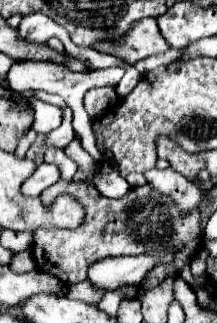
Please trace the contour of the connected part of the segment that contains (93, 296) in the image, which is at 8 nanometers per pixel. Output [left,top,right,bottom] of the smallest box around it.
[65,280,103,302]

